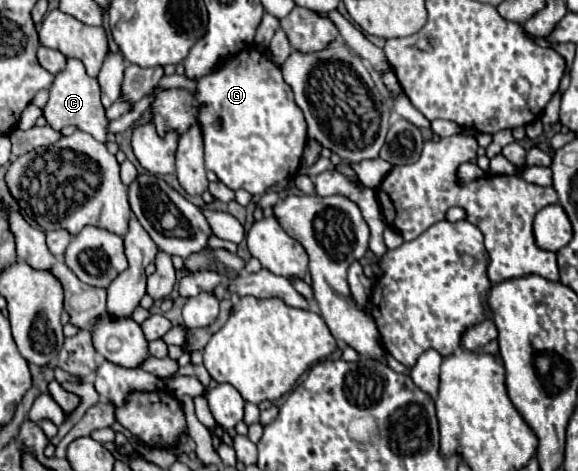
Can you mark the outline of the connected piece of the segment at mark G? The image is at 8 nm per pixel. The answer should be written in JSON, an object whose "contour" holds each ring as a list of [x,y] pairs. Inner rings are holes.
{"contour":[[[258,47],[242,49],[236,57],[212,71],[206,77],[198,79],[196,87],[198,103],[204,103],[202,109],[202,135],[204,135],[204,161],[206,169],[214,171],[216,177],[230,189],[244,189],[250,195],[262,195],[268,187],[284,181],[288,175],[294,175],[300,169],[300,157],[308,141],[306,121],[302,109],[298,109],[292,89],[284,83],[280,67],[270,61],[268,53]],[[216,119],[222,121],[222,127],[216,127]]]}

